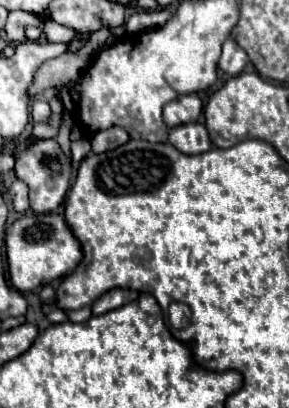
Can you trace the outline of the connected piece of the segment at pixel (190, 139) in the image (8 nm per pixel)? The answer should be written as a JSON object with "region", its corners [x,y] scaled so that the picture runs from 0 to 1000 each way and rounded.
{"region":[[[637,301],[637,306],[595,311],[581,346],[588,355],[602,355],[616,370],[644,380],[685,380],[734,360],[720,321],[699,301]]]}

